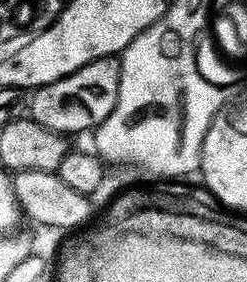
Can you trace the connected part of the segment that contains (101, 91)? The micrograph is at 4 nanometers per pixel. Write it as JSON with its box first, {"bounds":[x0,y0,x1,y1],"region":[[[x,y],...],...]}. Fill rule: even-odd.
{"bounds":[28,56,121,134],"region":[[[104,56],[84,64],[79,70],[59,78],[55,82],[45,84],[36,89],[33,96],[28,97],[28,115],[39,126],[47,126],[47,130],[70,134],[69,132],[85,132],[96,129],[97,125],[104,122],[107,114],[115,106],[119,98],[119,78],[121,77],[121,61],[117,56]]]}

